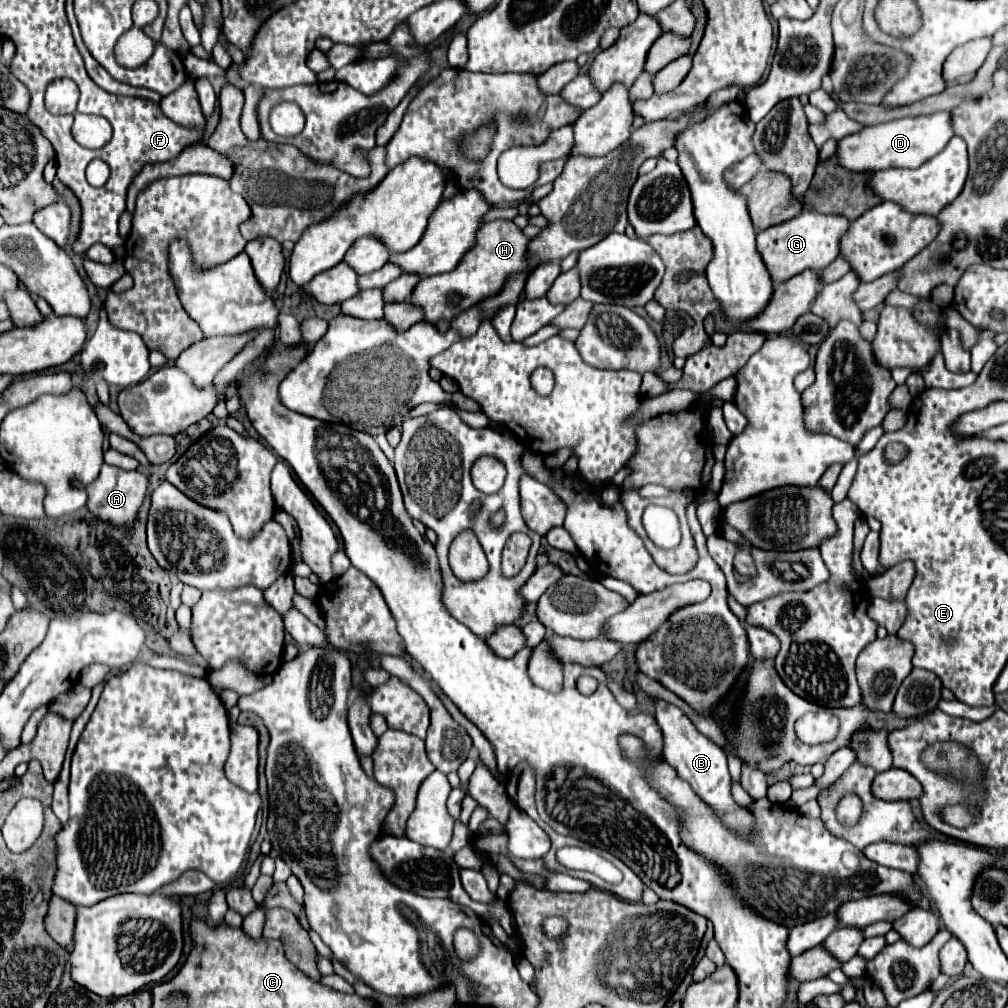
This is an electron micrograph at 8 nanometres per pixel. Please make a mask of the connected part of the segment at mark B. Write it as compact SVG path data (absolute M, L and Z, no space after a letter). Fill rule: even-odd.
M656 699L654 707L656 707L654 717L664 735L664 759L678 771L678 775L682 779L686 779L694 787L694 791L700 795L700 799L710 803L710 807L716 813L720 813L724 823L734 833L738 833L742 837L750 837L752 835L752 815L746 809L742 809L730 795L730 773L728 773L728 765L726 765L726 753L714 741L710 741L706 735L702 735L694 727L694 723L686 717L686 713L682 709L678 709L676 705L666 703L664 699Z

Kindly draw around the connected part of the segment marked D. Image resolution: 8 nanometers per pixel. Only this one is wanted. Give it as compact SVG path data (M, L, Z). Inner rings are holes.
M940 111L930 117L904 117L874 127L862 127L858 133L842 137L836 147L836 159L844 169L856 173L874 173L892 167L916 169L924 161L940 153L952 139L952 135L954 133L950 127L948 111Z

